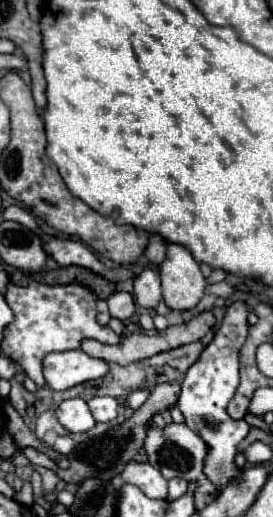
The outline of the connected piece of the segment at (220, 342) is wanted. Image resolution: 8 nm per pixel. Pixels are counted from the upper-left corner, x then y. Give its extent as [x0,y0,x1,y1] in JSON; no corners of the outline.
[177,300,249,492]

